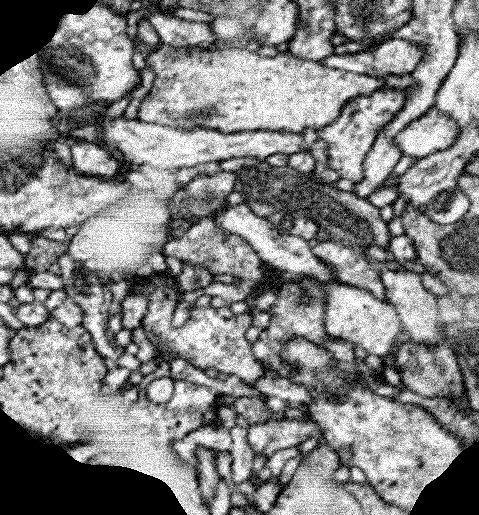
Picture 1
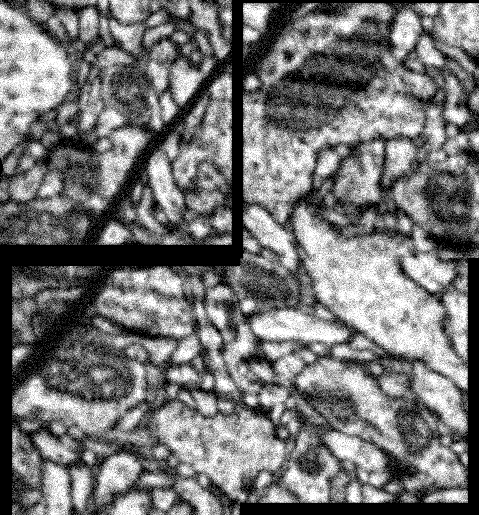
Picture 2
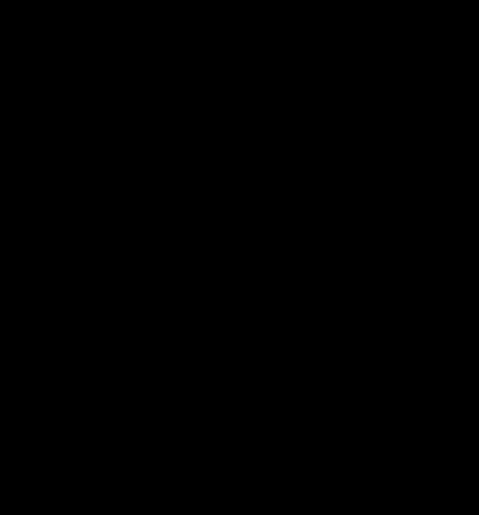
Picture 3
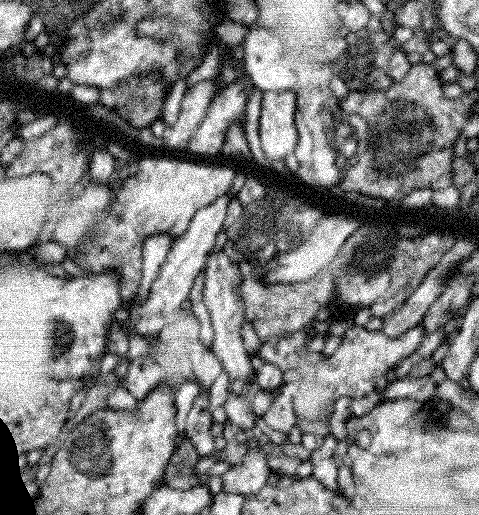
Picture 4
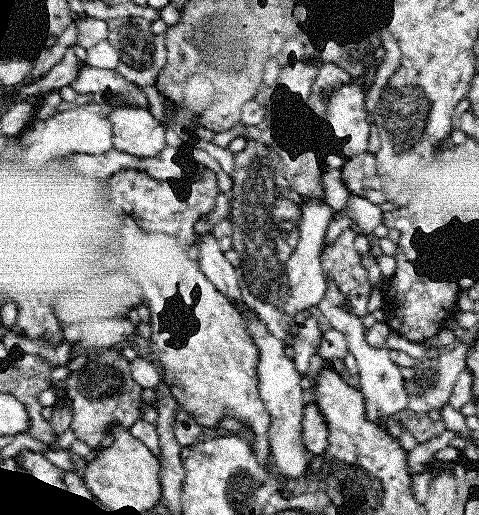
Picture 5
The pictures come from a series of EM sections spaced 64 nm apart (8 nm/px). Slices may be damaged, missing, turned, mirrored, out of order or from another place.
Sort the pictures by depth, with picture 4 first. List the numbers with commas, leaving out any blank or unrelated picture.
4, 1, 5, 2

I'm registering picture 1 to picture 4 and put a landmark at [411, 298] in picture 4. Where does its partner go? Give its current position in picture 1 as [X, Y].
[287, 358]

